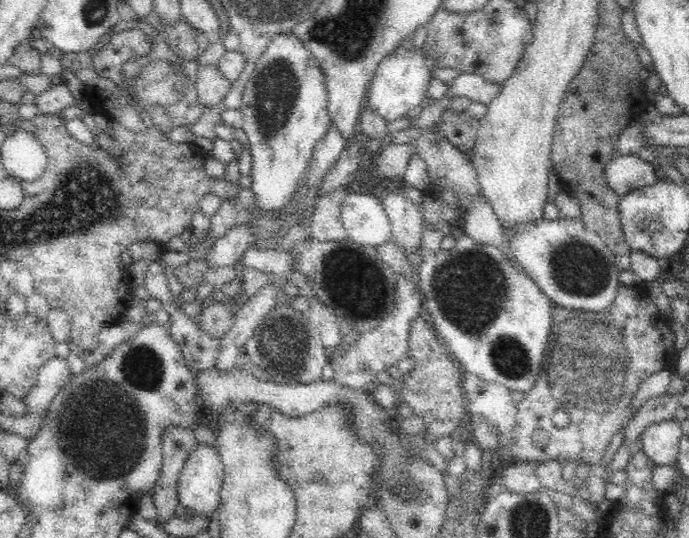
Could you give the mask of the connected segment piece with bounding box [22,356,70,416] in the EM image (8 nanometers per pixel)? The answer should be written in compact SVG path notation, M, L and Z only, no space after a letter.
M57 356L50 358L39 368L32 390L22 399L24 414L22 416L40 416L45 414L52 400L69 380L67 360Z

